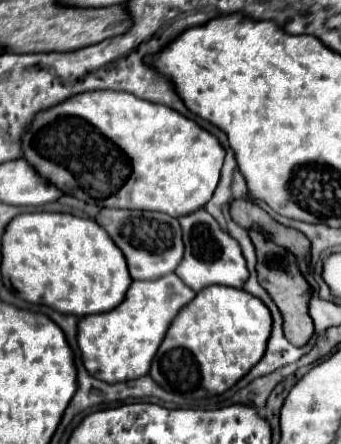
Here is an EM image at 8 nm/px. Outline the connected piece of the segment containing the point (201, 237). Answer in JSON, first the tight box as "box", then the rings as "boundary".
{"box":[175,209,249,293],"boundary":[[[199,209],[199,211],[195,211],[195,213],[187,215],[187,217],[181,217],[179,223],[183,227],[185,257],[179,263],[179,267],[175,269],[177,277],[185,285],[195,289],[197,293],[203,291],[209,285],[227,285],[227,287],[243,289],[249,273],[247,273],[245,259],[241,255],[241,247],[227,231],[223,231],[219,227],[215,217],[211,213],[207,213],[205,209]]]}

